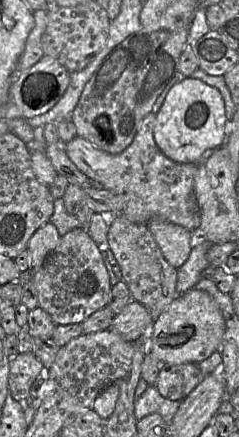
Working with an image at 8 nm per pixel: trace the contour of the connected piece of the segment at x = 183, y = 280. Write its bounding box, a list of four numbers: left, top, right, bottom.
[177,237,211,294]

